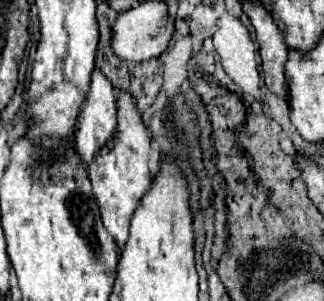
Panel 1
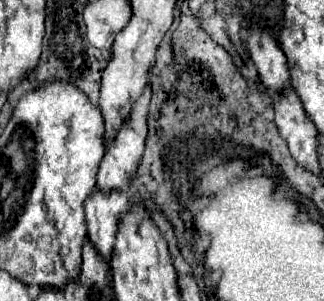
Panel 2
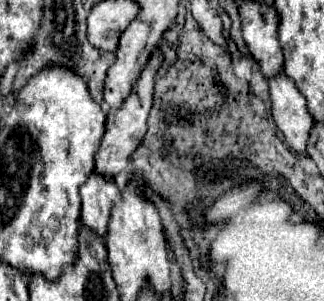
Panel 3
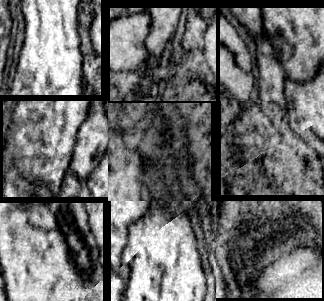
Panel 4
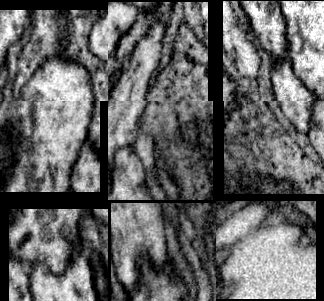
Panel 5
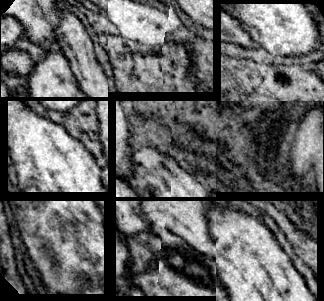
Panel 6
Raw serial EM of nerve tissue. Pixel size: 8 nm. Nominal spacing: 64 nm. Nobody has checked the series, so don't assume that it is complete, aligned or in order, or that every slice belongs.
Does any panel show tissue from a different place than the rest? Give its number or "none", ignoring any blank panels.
none

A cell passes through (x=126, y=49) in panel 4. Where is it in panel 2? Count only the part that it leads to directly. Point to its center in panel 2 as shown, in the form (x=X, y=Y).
(x=105, y=17)

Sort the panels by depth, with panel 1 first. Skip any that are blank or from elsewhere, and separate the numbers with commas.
1, 4, 6, 5, 3, 2

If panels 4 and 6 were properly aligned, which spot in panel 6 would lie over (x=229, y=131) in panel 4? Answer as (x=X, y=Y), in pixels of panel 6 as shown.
(x=201, y=75)

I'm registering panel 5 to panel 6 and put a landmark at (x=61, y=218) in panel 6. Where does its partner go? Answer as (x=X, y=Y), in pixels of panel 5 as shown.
(x=36, y=131)

